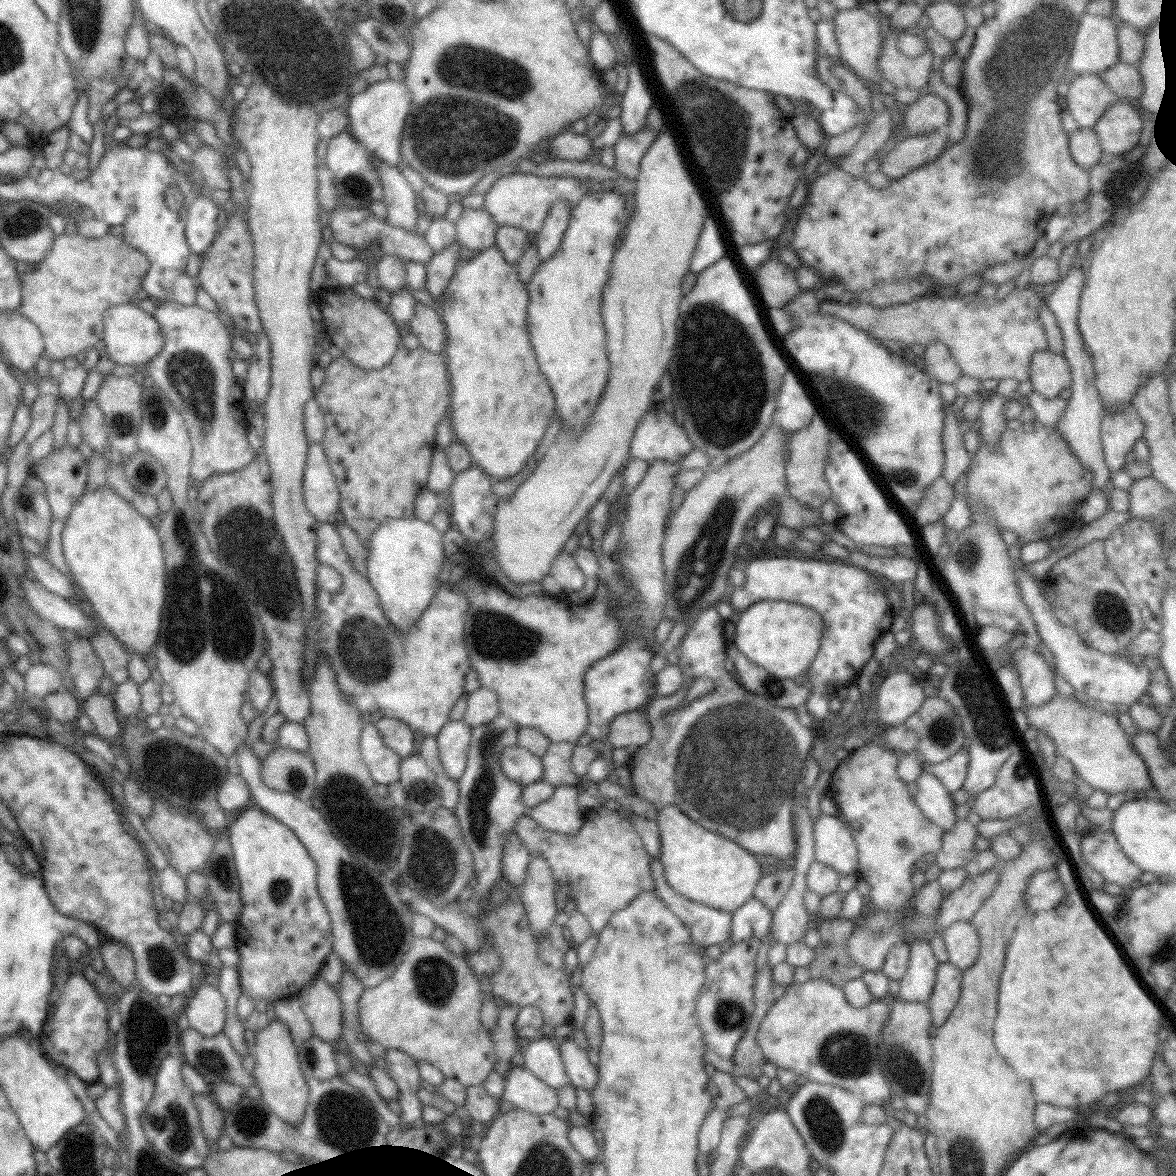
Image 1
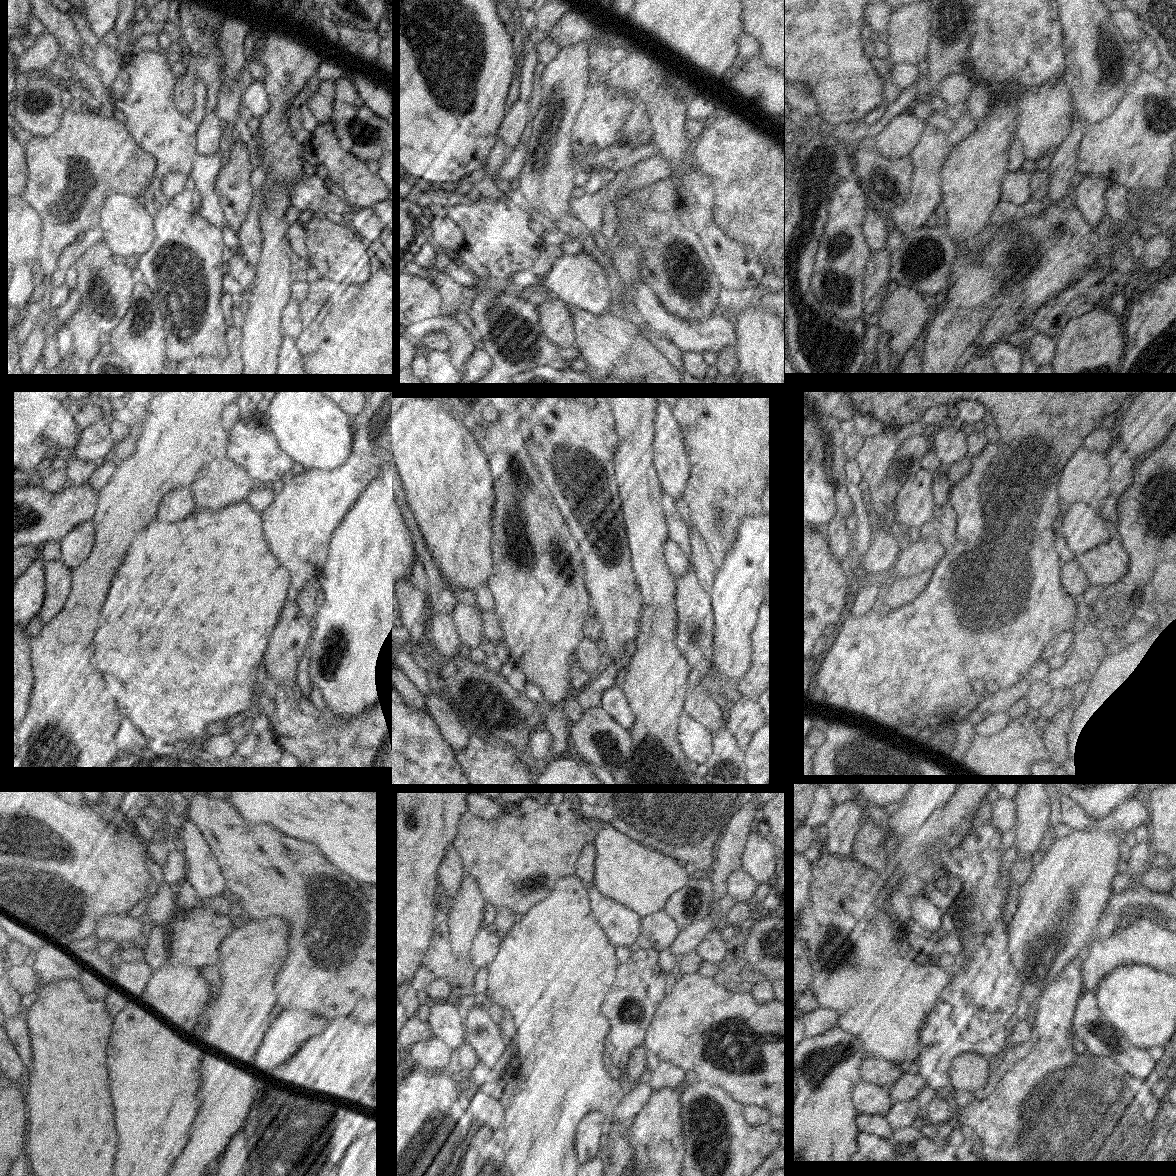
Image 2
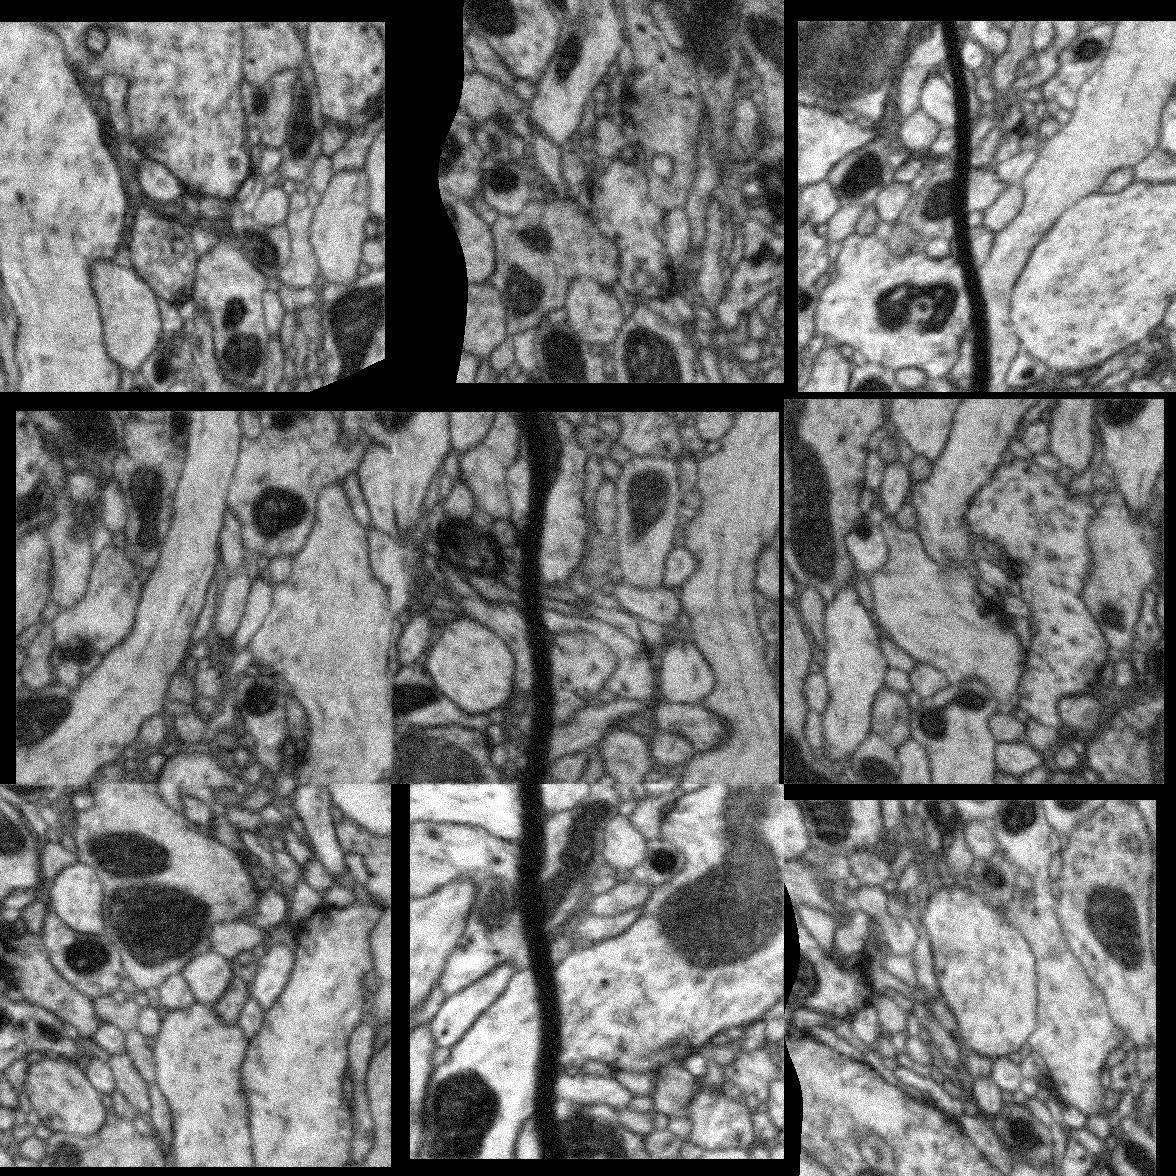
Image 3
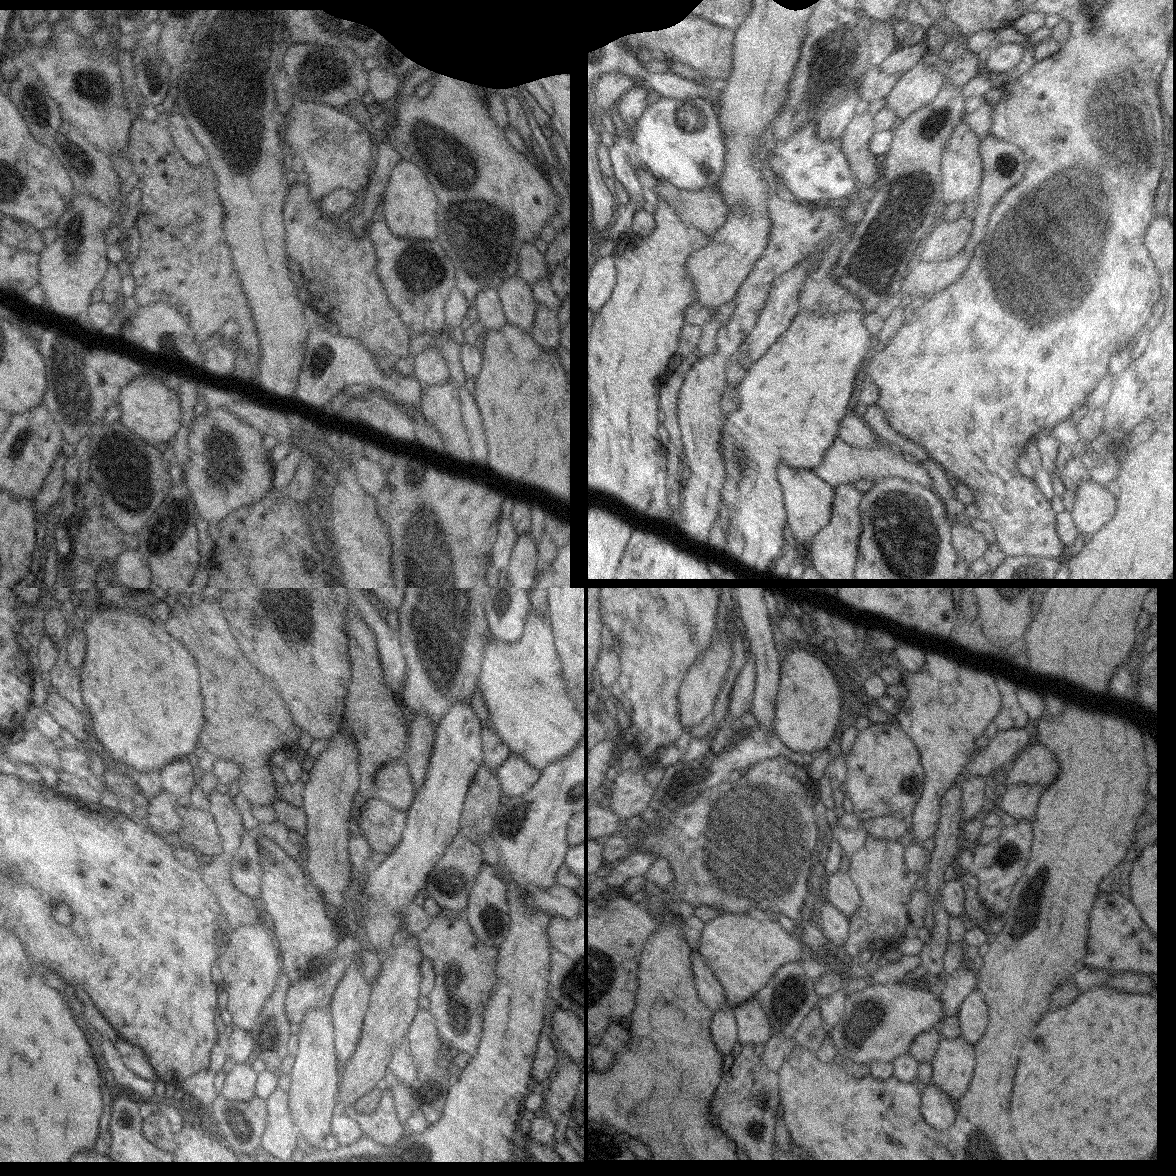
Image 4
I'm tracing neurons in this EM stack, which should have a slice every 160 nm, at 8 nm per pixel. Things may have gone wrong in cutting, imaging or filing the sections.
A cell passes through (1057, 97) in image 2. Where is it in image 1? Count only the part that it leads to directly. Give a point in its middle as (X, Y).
(321, 1001)

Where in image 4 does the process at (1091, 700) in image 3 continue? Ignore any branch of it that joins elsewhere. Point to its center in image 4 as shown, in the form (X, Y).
(631, 796)

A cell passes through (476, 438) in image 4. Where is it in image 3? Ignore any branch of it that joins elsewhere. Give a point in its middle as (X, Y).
(138, 1049)

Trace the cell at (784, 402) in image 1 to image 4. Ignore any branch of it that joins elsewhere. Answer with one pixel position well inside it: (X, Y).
(809, 501)

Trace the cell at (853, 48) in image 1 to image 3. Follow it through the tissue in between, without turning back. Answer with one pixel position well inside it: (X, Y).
(563, 789)

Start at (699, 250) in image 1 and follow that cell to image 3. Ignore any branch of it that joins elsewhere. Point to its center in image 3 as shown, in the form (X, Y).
(456, 1017)

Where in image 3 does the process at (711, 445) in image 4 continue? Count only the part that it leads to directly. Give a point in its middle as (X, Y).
(1071, 439)

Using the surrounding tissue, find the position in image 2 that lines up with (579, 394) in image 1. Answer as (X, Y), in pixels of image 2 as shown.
(147, 1145)

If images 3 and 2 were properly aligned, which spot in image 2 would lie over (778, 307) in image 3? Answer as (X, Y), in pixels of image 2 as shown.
(302, 229)

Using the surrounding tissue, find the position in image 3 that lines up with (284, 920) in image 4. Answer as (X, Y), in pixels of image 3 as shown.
(325, 41)

